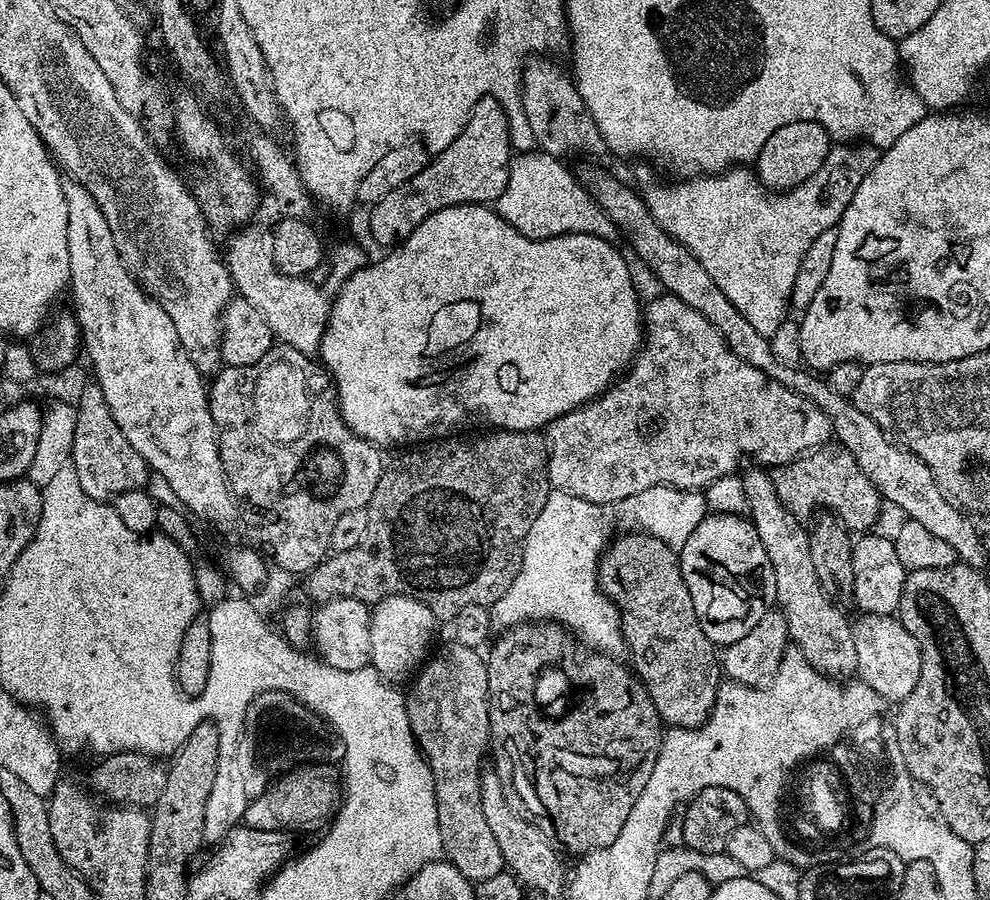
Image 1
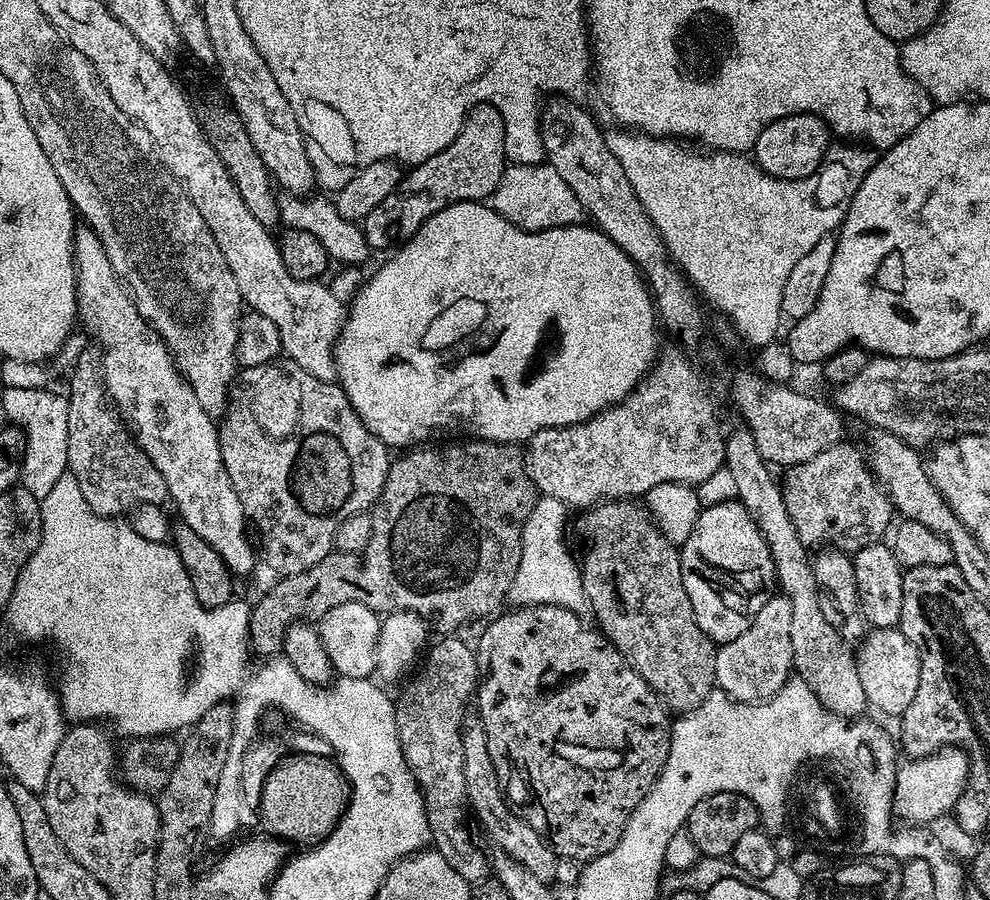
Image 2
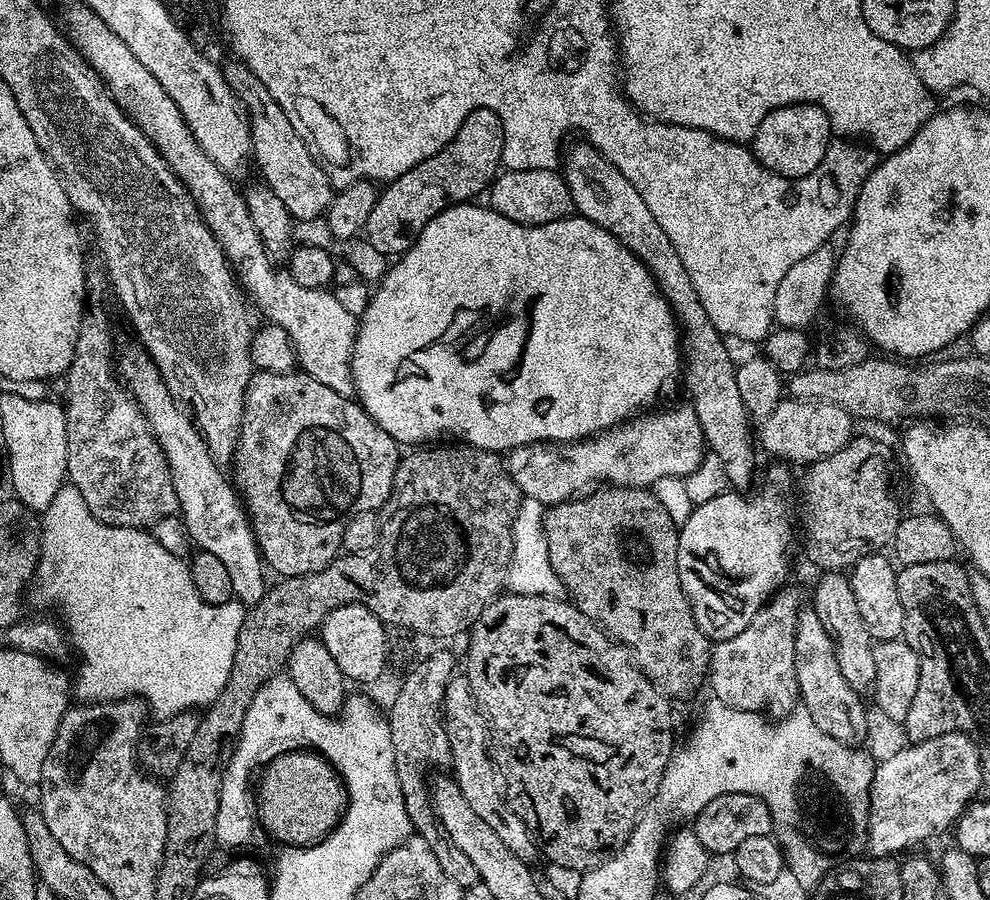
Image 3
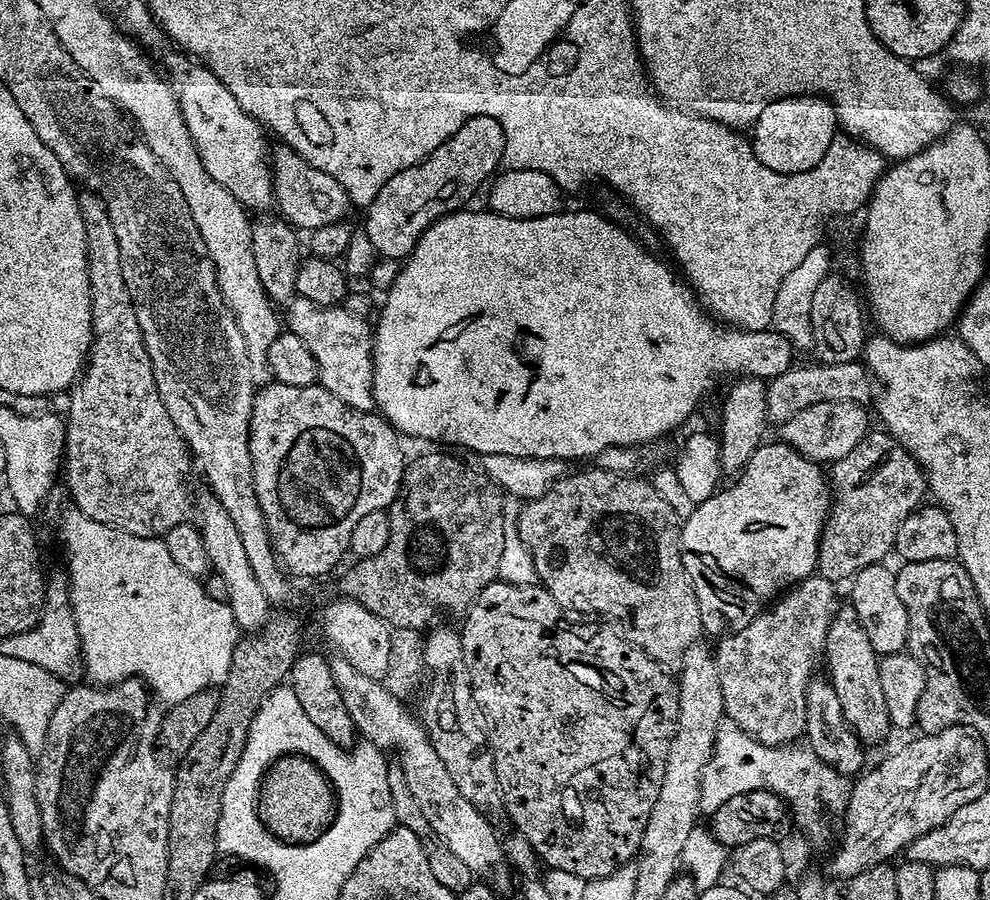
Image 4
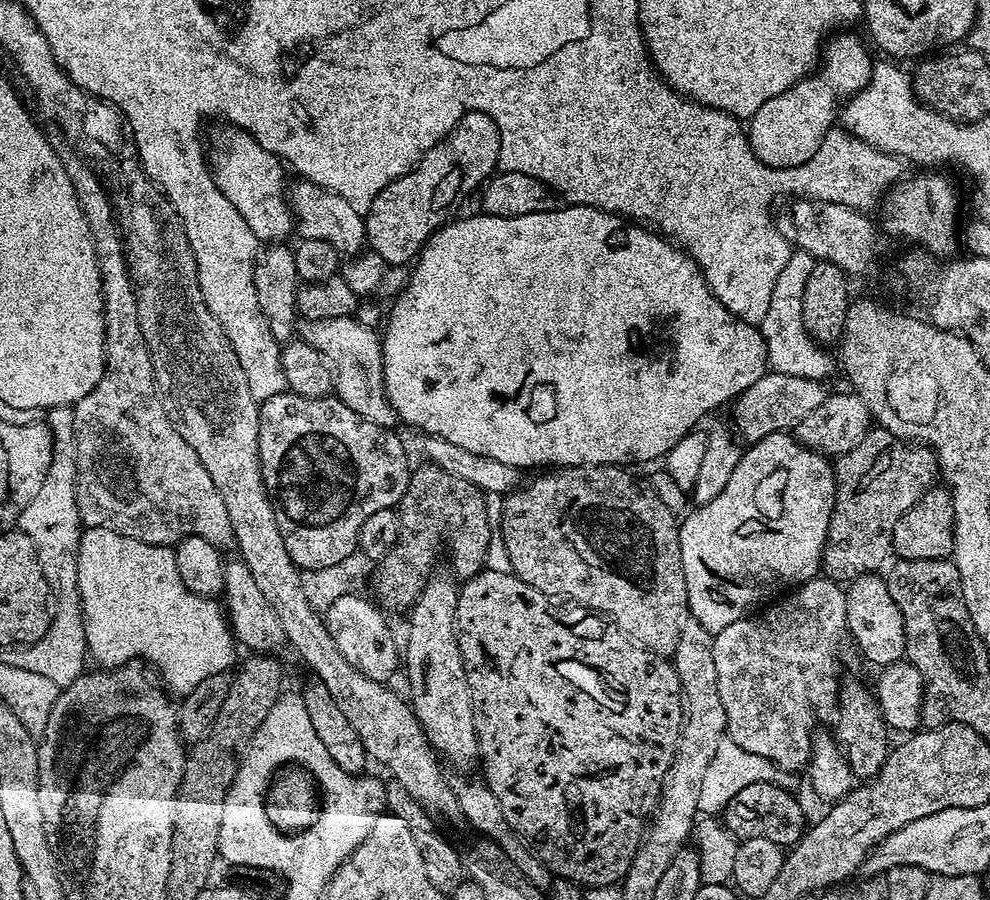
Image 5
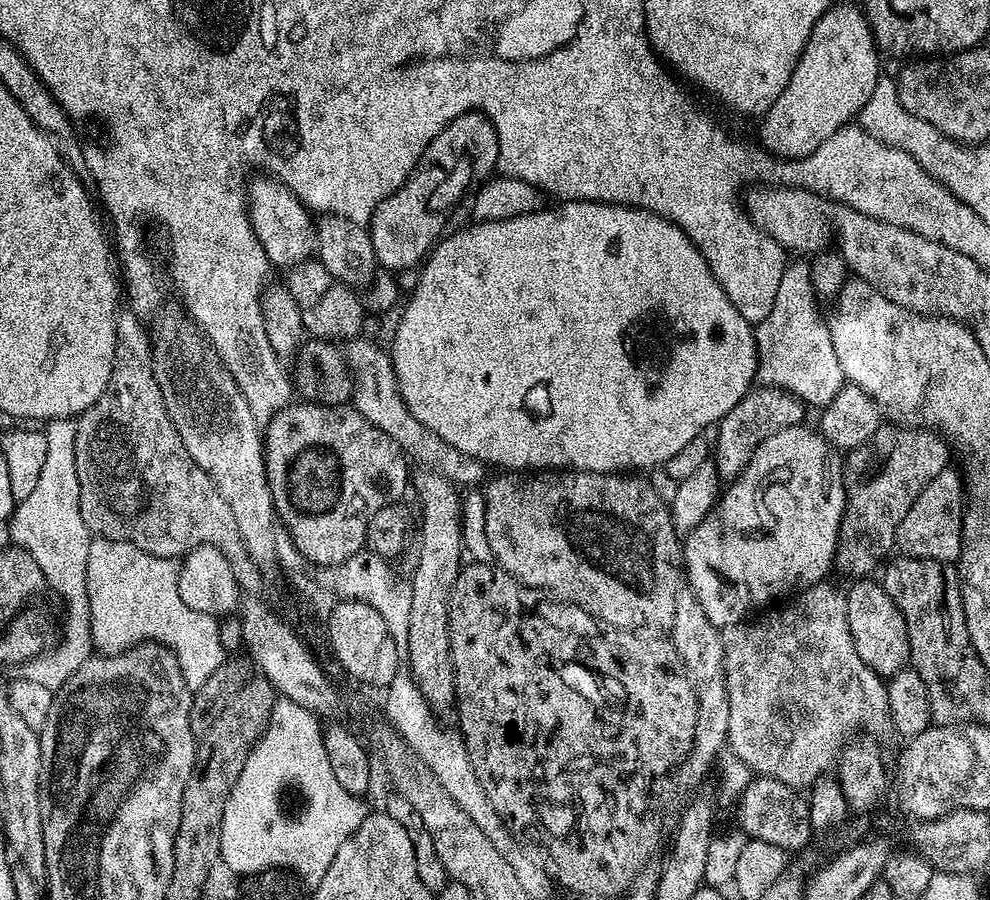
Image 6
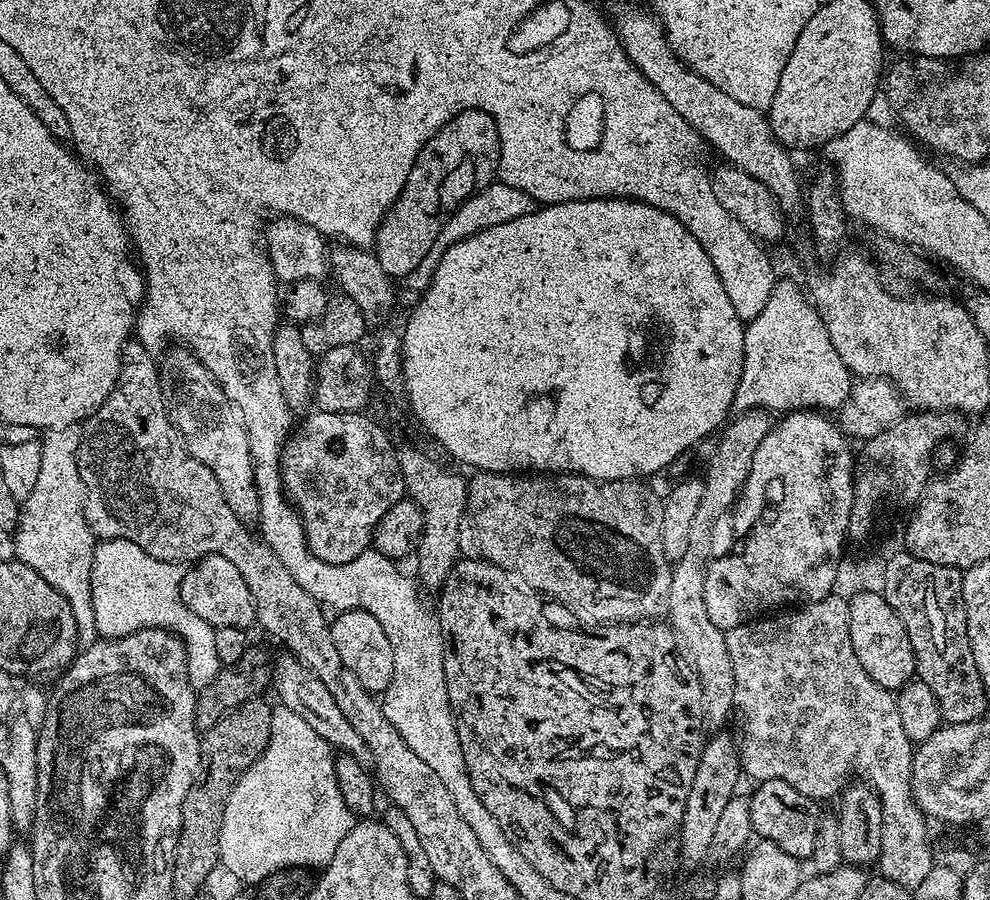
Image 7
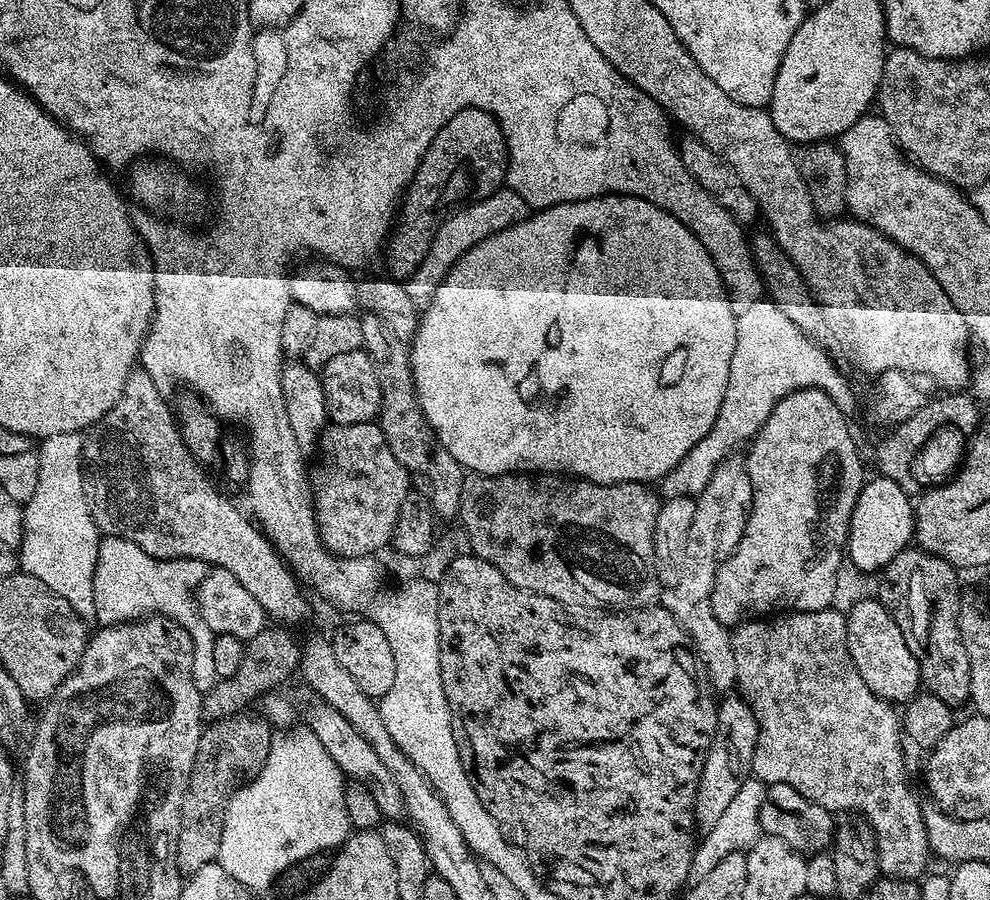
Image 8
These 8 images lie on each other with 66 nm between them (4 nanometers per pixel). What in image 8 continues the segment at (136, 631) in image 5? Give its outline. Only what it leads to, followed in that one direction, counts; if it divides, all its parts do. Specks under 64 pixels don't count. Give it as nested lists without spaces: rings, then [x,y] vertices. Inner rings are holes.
[[[104,536],[98,546],[98,562],[94,566],[95,623],[100,626],[128,624],[146,616],[165,616],[178,622],[194,642],[194,682],[201,694],[212,687],[217,675],[214,668],[215,635],[206,626],[196,605],[194,589],[210,566],[201,560],[155,560],[142,546],[126,542],[126,538]]]

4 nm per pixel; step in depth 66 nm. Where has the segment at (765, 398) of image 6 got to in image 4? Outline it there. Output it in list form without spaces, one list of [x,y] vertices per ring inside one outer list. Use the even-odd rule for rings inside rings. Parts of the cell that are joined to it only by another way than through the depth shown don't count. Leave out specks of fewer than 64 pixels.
[[[811,362],[788,368],[782,374],[767,381],[766,410],[768,419],[772,422],[783,422],[794,414],[806,410],[806,406],[814,406],[818,402],[854,402],[867,405],[873,399],[874,388],[870,383],[869,373],[863,363],[850,364],[821,364]],[[869,384],[869,385],[868,385]]]

